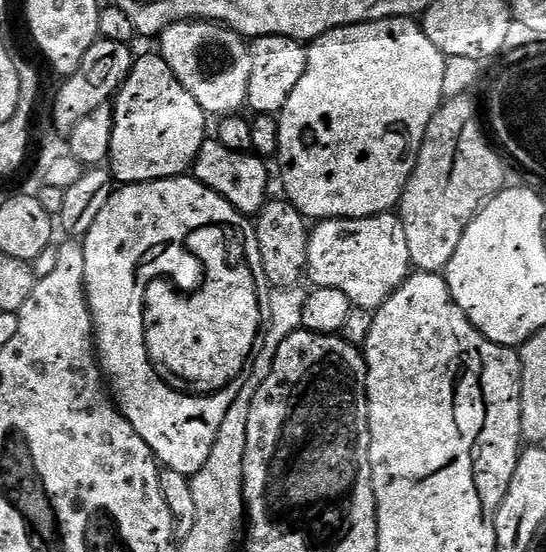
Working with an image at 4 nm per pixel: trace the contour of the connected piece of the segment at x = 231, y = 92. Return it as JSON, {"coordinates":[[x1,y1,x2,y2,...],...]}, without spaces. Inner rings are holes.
{"coordinates":[[180,21,162,33,159,44,160,55,172,67,179,83,209,116,233,116,242,111,252,73,252,57,249,42,238,32,217,21]]}

